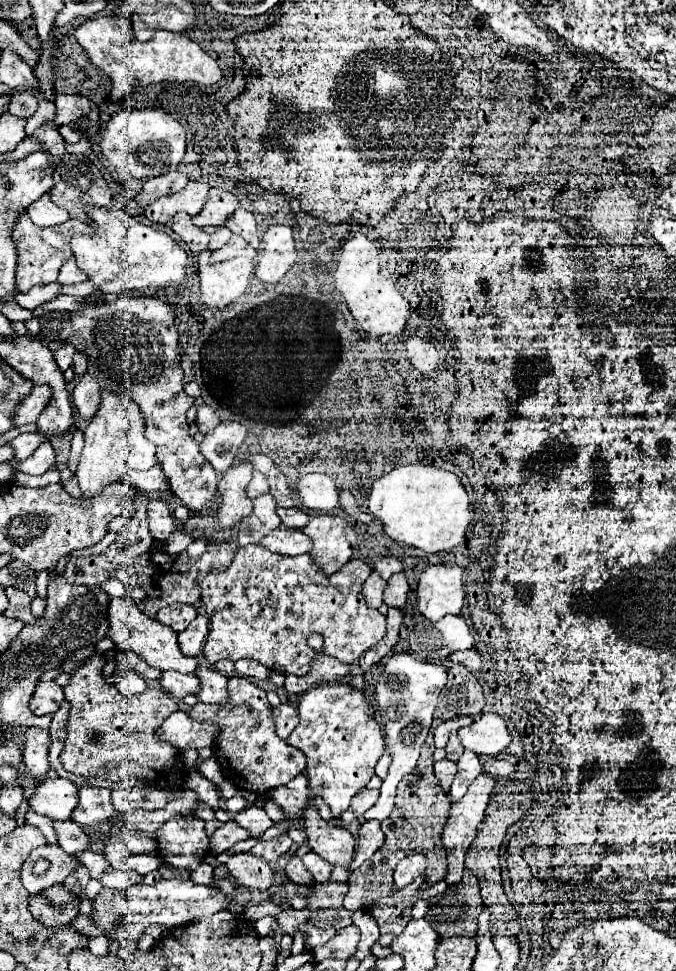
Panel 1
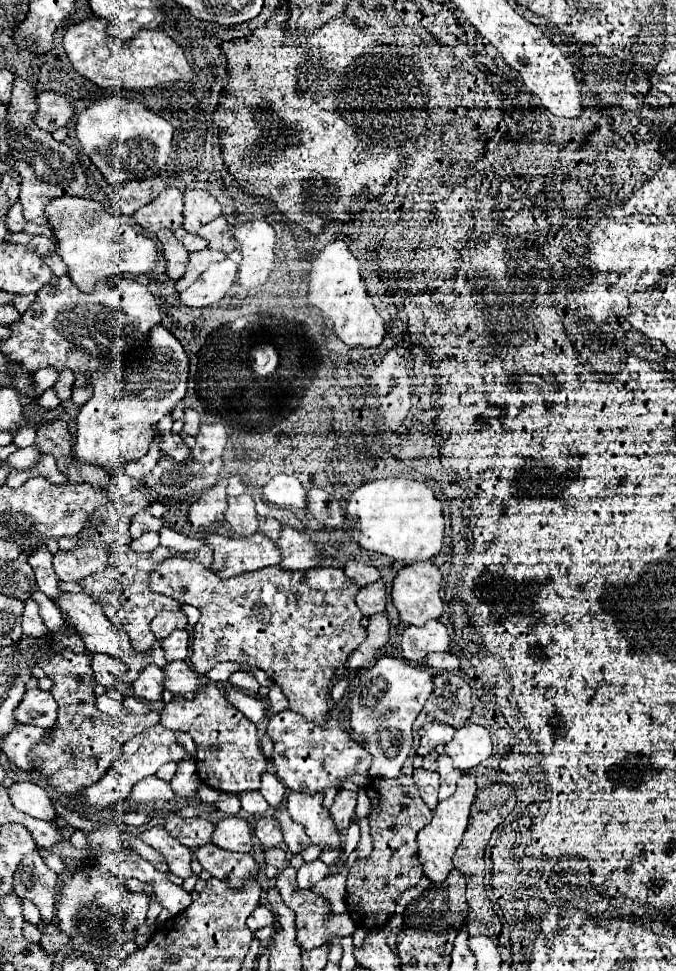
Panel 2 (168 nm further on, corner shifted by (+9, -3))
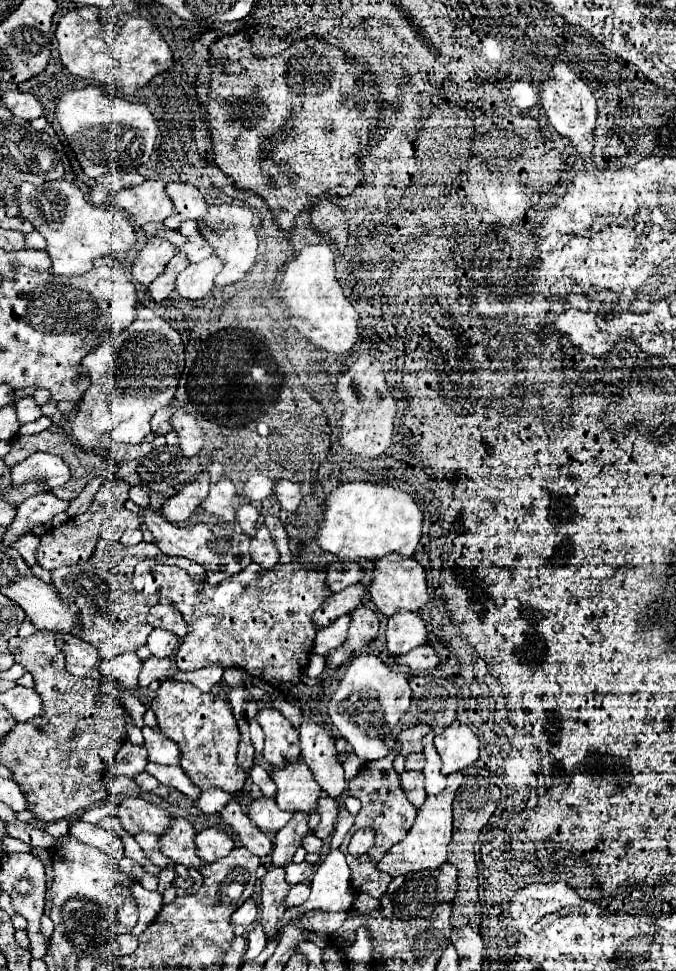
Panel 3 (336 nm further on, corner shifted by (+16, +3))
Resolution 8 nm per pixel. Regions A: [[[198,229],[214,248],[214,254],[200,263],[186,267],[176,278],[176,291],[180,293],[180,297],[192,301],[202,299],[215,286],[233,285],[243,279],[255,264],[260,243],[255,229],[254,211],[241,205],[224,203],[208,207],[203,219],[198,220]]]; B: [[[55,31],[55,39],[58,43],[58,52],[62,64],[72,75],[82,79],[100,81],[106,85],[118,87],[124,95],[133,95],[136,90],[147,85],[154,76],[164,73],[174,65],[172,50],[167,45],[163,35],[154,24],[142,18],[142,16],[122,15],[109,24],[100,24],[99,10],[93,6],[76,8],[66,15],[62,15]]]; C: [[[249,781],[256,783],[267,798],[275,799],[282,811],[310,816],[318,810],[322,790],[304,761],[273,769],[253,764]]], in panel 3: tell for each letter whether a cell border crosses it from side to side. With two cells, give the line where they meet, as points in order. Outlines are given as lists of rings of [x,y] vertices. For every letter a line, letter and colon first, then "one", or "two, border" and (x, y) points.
A: two, border (214, 254), (223, 263), (223, 267), (215, 276), (215, 285)
B: one
C: two, border (270, 769), (270, 777), (276, 788), (275, 798)

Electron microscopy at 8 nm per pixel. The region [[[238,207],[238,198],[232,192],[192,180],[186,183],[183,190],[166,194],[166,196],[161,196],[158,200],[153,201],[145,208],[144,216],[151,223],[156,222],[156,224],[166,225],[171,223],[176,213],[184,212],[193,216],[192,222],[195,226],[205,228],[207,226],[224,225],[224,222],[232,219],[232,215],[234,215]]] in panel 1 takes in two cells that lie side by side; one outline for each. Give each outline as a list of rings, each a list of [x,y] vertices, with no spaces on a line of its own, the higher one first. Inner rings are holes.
[[[192,180],[179,192],[166,194],[153,201],[144,210],[144,216],[151,223],[170,224],[174,215],[179,212],[195,216],[200,213],[209,200],[210,187],[203,182]]]
[[[210,187],[208,202],[204,209],[192,218],[192,222],[200,228],[224,225],[224,222],[232,219],[238,207],[239,202],[235,194],[222,188]]]

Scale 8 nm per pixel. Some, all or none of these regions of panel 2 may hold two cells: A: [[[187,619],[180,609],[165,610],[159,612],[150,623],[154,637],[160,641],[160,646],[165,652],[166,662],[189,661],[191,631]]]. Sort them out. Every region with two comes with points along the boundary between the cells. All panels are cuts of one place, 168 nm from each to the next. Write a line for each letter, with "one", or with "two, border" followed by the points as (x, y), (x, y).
A: two, border (188, 630), (177, 628), (160, 642)

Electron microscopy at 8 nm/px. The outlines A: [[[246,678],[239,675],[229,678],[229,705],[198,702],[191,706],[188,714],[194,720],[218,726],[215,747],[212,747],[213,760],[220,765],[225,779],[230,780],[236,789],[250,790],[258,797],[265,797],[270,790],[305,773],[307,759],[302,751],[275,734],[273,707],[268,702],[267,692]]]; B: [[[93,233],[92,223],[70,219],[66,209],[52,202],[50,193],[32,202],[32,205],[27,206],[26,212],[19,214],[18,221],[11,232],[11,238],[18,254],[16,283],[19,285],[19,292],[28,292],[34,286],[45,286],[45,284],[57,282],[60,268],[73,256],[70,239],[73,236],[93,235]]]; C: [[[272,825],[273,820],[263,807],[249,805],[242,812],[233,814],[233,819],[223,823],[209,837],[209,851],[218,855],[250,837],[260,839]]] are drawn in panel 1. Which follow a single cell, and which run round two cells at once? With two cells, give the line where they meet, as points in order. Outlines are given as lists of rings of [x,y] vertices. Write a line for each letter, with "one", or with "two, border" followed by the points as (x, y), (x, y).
A: one
B: two, border (26, 212), (37, 225), (41, 226), (58, 224), (69, 219)
C: two, border (232, 819), (244, 827), (251, 836)

